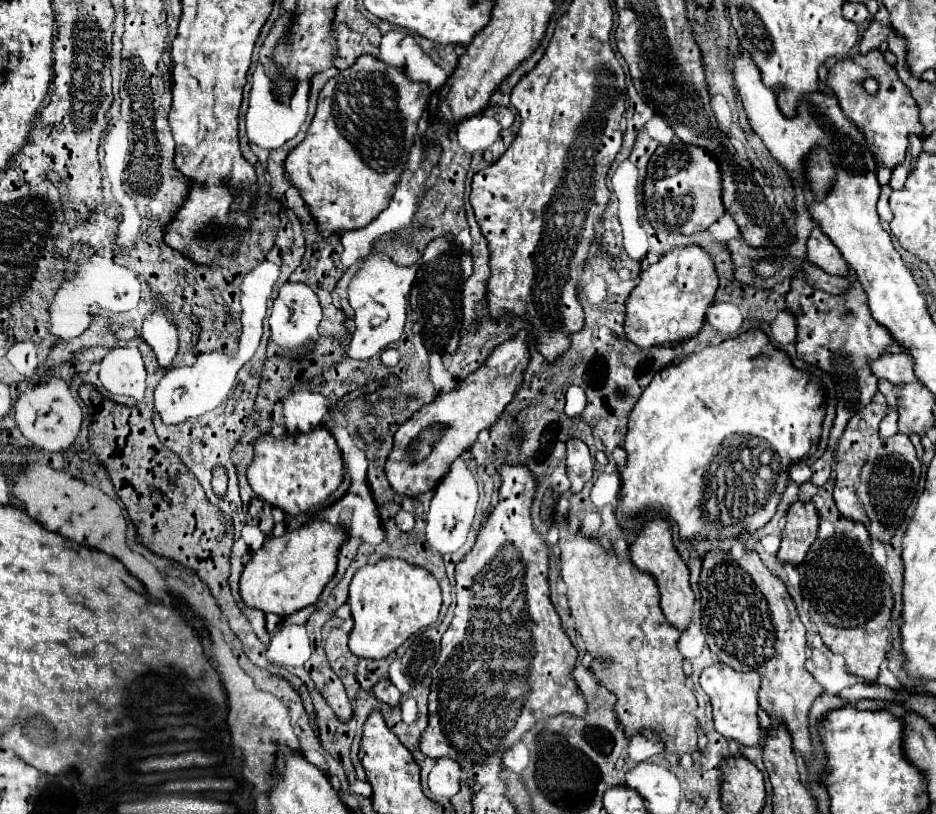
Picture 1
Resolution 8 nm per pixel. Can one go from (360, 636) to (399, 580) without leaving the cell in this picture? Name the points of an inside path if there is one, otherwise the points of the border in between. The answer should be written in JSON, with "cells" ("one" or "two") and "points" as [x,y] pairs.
{"cells":"one","points":[[381,610]]}

